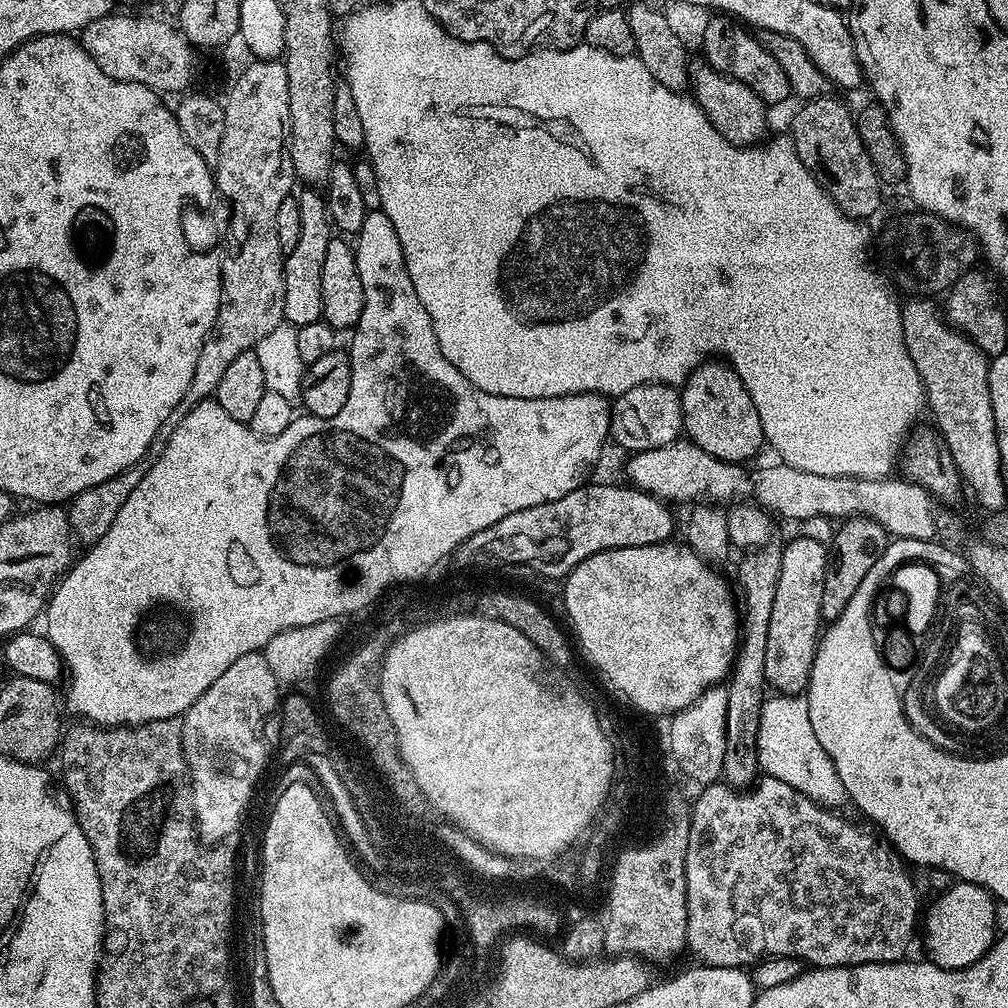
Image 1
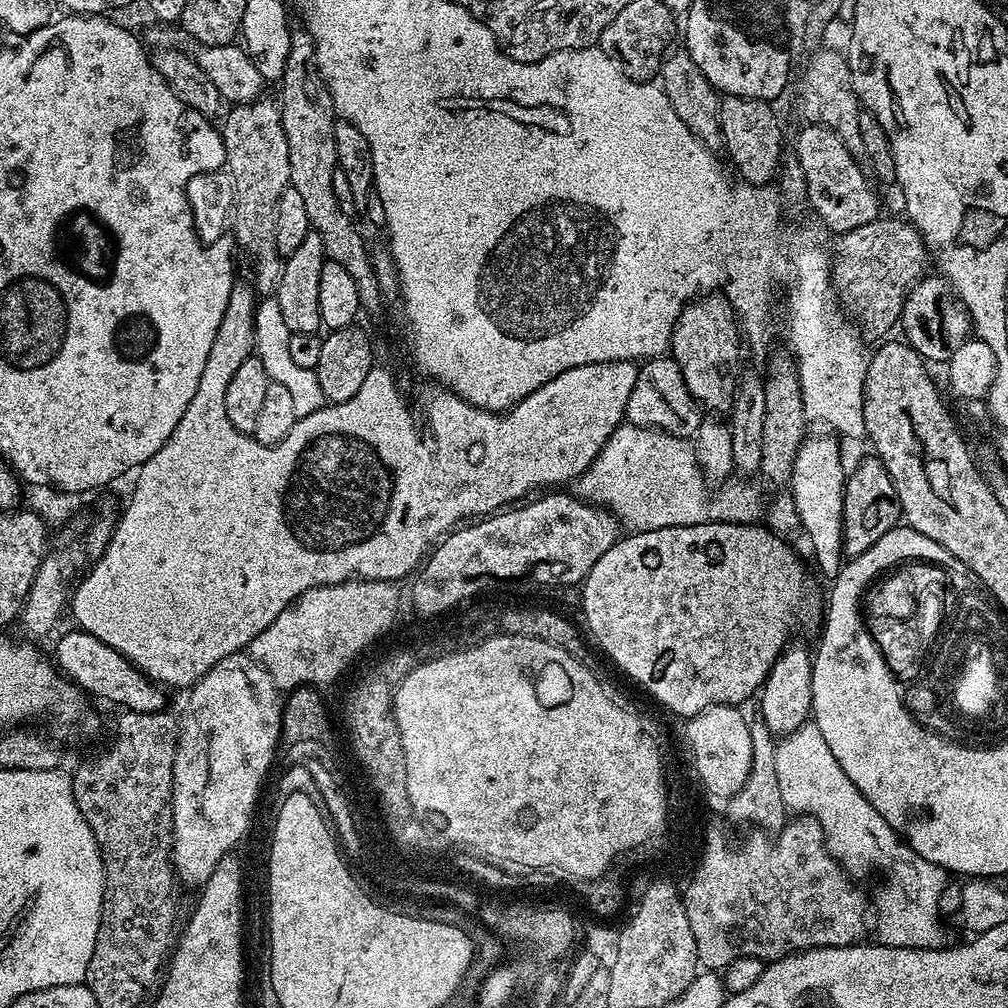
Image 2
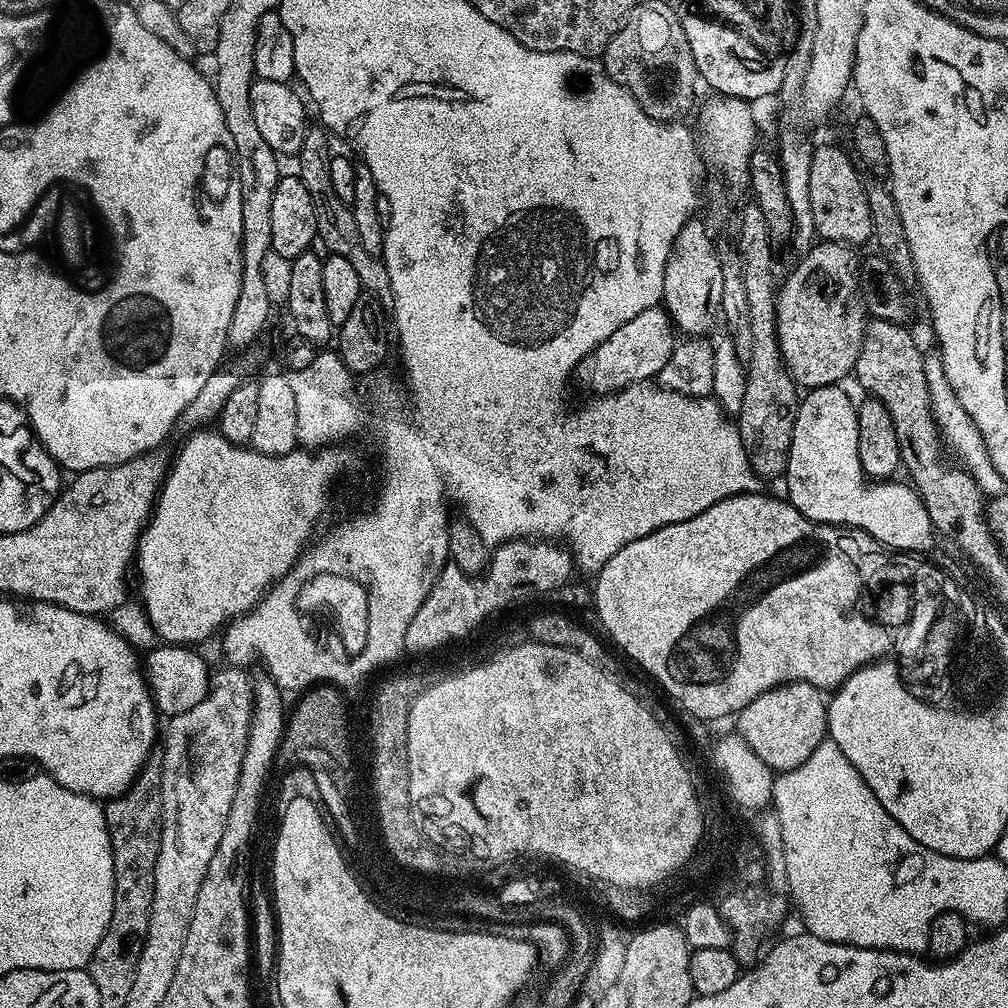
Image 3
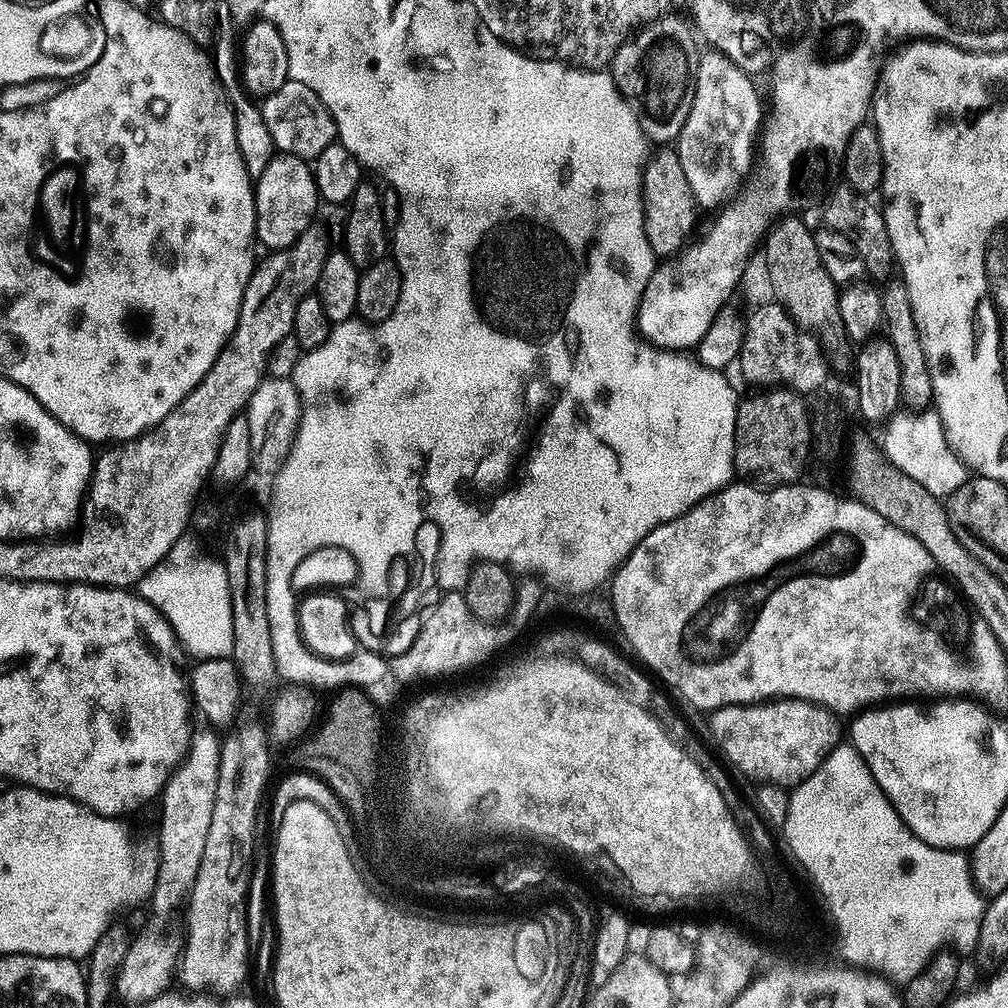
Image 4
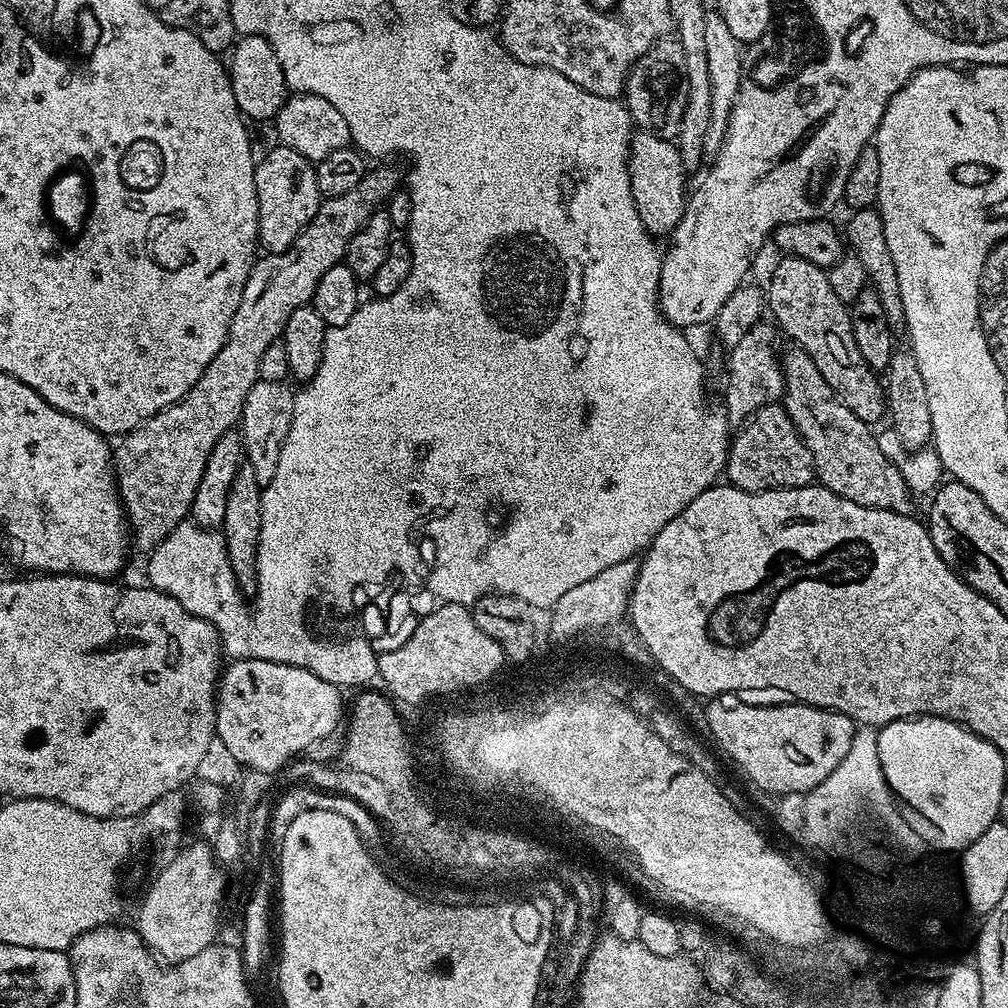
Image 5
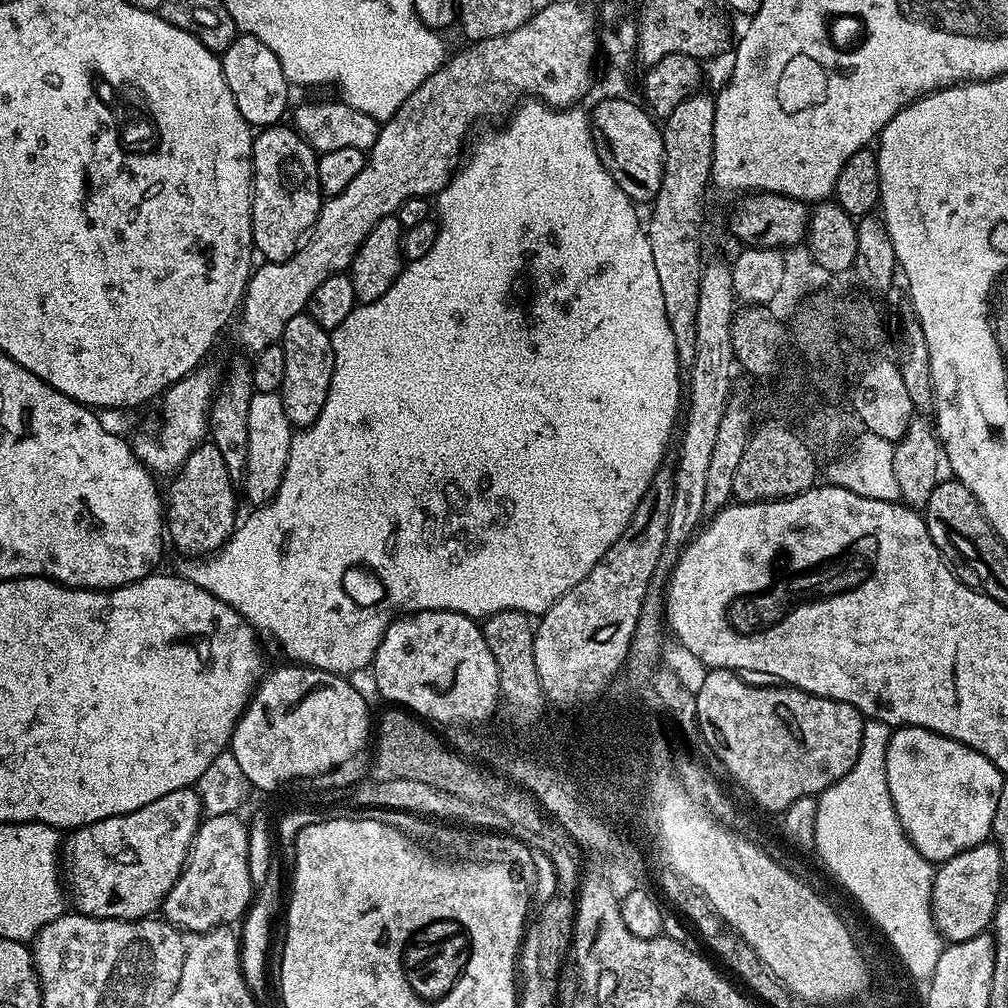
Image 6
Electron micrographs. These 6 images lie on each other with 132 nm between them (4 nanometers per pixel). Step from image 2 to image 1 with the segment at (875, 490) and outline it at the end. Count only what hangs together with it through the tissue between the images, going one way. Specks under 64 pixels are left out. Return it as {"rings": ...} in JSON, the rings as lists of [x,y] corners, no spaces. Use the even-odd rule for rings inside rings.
{"rings":[[[849,516],[836,529],[830,545],[830,563],[826,566],[826,578],[822,582],[822,610],[821,621],[831,622],[846,610],[846,602],[854,598],[854,590],[866,578],[867,572],[882,558],[883,551],[887,549],[890,537],[888,531],[878,522],[865,516]]]}

